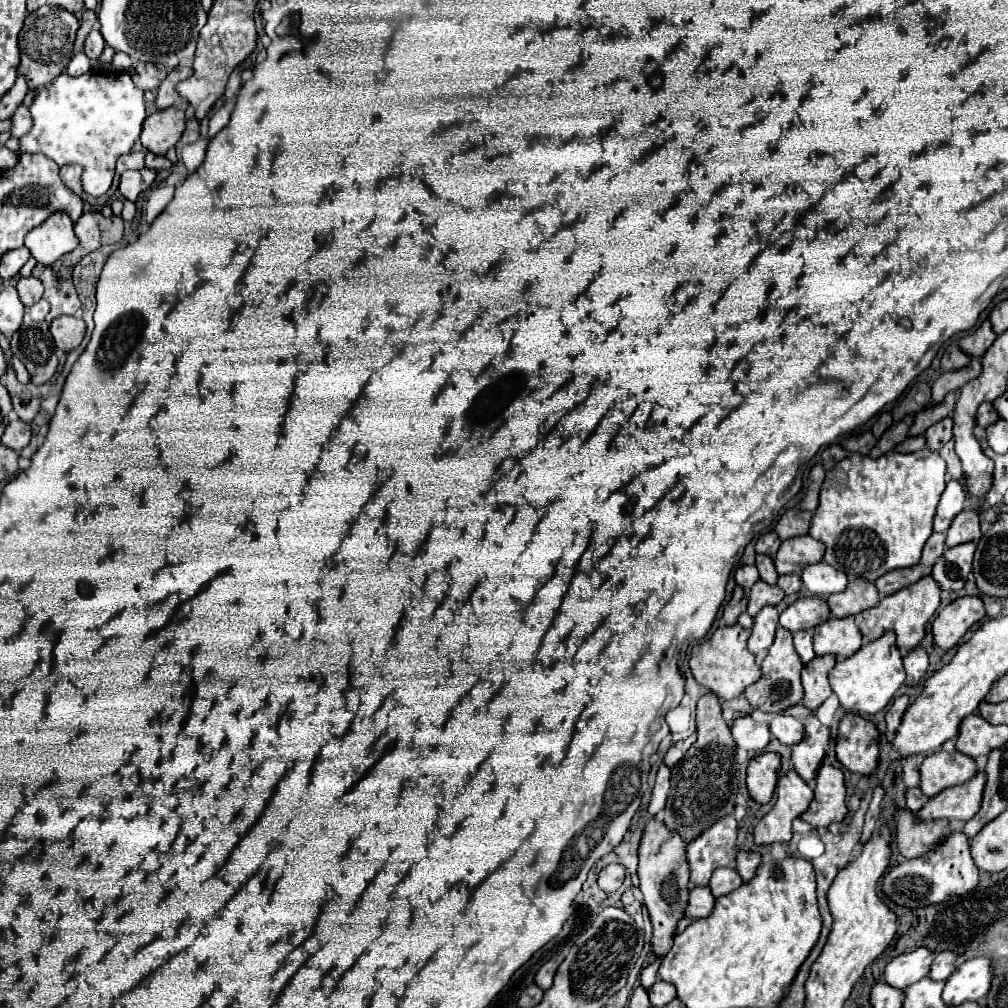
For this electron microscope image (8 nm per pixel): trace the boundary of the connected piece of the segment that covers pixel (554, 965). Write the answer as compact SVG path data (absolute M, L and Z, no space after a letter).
M554 954L540 970L538 970L538 974L536 974L536 978L534 978L534 982L542 988L542 990L548 990L550 986L552 986L552 980L554 980L554 974L556 974L556 970L558 970L558 966L562 964L562 960L564 960L564 956L562 954Z

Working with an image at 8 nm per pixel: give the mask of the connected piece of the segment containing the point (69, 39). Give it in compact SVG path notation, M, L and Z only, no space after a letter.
M42 6L36 12L28 14L24 20L24 28L20 32L20 66L18 72L26 78L26 84L32 90L38 90L50 84L56 76L64 72L68 60L72 56L72 46L76 38L76 30L80 28L74 14L58 6Z

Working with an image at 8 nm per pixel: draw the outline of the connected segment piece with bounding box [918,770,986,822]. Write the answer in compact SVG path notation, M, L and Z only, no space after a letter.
M978 770L976 776L966 780L964 784L942 790L938 796L930 798L928 804L924 804L924 808L918 812L918 816L924 820L944 818L950 822L952 820L966 822L980 810L984 784L986 784L986 774Z

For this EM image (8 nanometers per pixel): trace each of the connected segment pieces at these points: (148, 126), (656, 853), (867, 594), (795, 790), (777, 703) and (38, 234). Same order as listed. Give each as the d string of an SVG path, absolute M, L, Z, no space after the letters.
M182 100L180 106L170 106L166 110L158 110L150 116L146 116L142 124L140 142L146 150L154 154L166 154L168 148L176 146L184 132L184 110L188 102Z
M648 818L644 826L644 836L640 840L638 848L640 864L638 864L638 878L640 878L640 892L644 894L644 904L650 912L650 920L654 926L654 936L652 936L652 950L656 956L666 956L676 922L682 918L684 904L688 902L688 878L690 878L690 868L688 868L688 858L686 858L686 840L676 832L666 828L660 818Z
M856 578L848 582L844 592L828 596L828 606L832 616L844 618L844 616L856 616L862 610L868 610L878 604L878 590L872 582Z
M788 770L776 788L774 808L756 824L754 842L756 844L774 844L788 842L792 838L790 824L798 818L808 804L812 802L814 792L794 770Z
M778 626L776 628L776 640L770 646L768 656L762 662L762 678L758 682L750 684L744 690L744 696L748 698L748 702L752 706L756 706L762 712L774 712L774 714L784 712L786 708L798 704L802 700L802 696L804 696L802 684L800 684L800 670L802 670L802 660L794 650L792 632L788 632L786 628Z
M64 212L52 214L26 234L24 246L40 264L54 264L62 254L72 252L78 246L72 220Z

